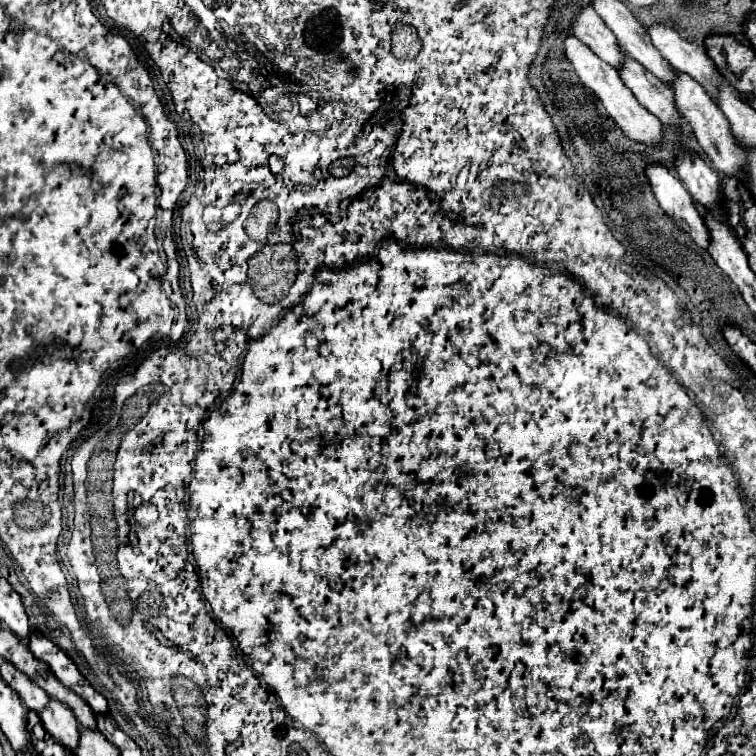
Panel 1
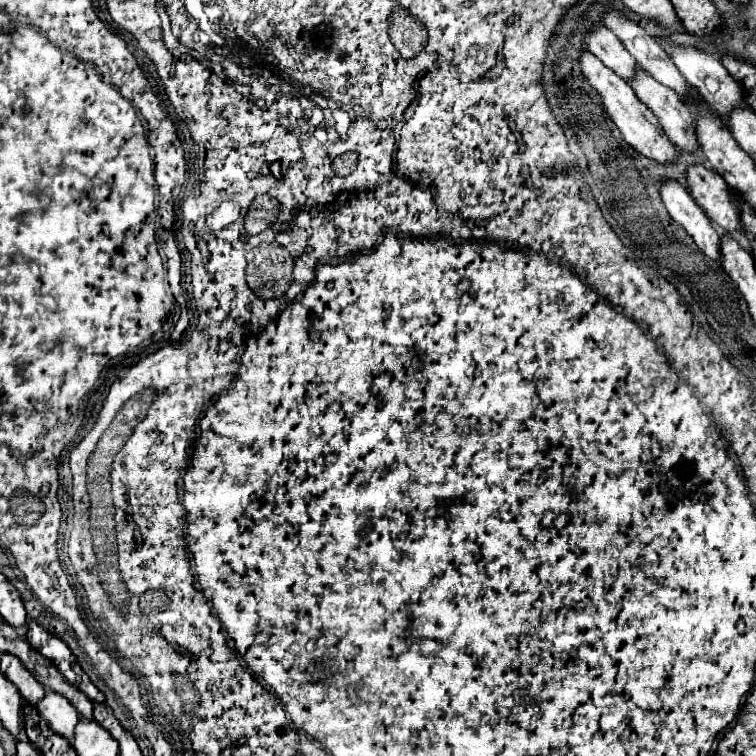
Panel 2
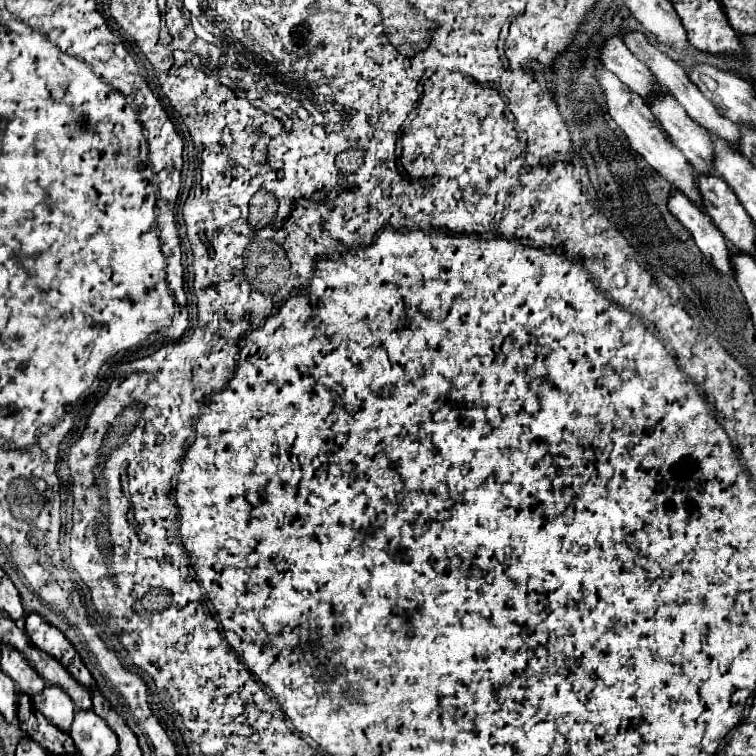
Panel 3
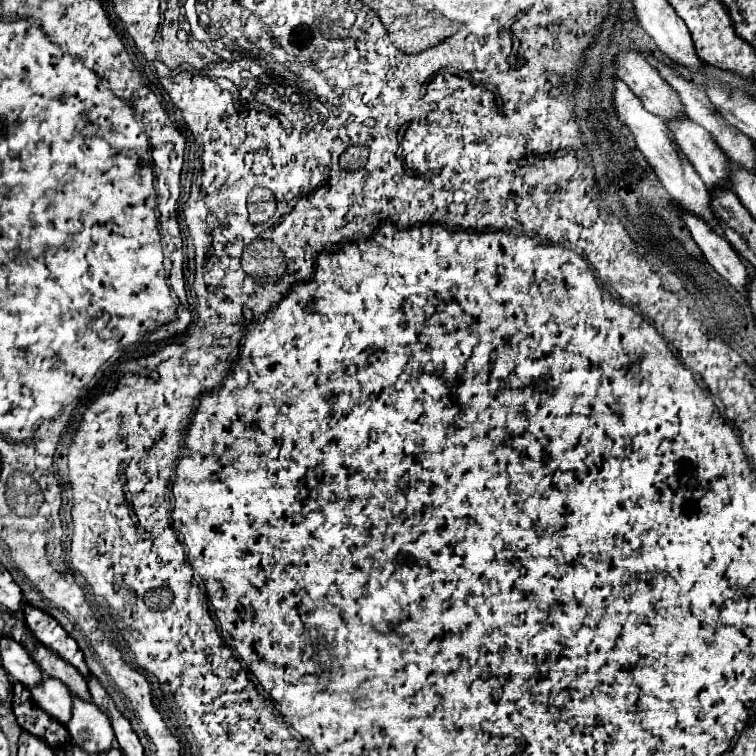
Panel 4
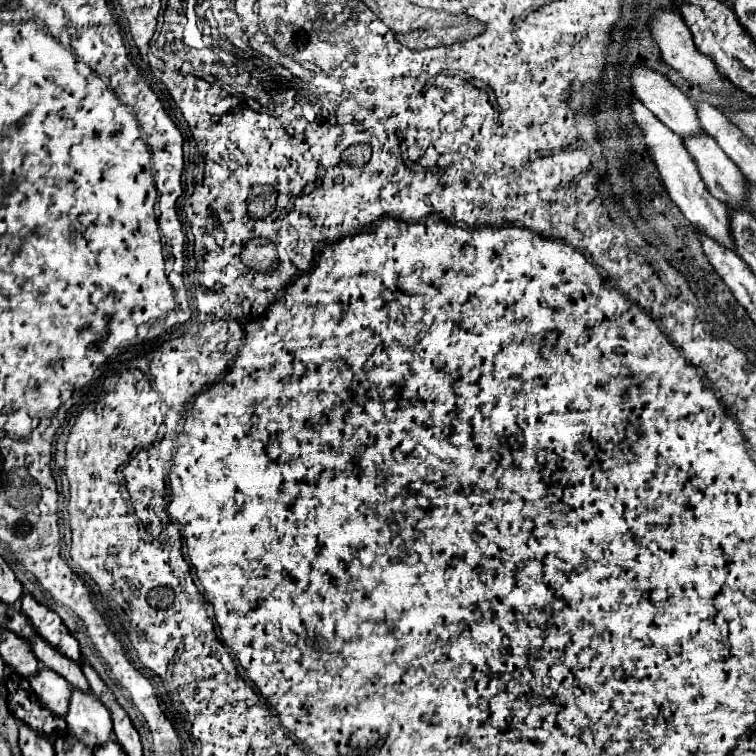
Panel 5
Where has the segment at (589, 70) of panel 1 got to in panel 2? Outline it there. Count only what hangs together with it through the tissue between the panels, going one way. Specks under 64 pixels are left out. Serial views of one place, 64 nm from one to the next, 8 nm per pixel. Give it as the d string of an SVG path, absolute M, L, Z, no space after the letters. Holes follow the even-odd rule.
M588 50L580 52L578 64L580 64L584 80L602 96L604 108L606 108L608 116L612 118L612 122L620 128L624 142L652 160L674 162L676 160L676 146L668 140L668 136L664 136L664 130L660 128L656 116L636 98L632 88L624 80L620 80L620 76L616 76L616 72L612 72L608 66L604 66L600 60L596 60L596 56L592 56L592 52L588 52Z

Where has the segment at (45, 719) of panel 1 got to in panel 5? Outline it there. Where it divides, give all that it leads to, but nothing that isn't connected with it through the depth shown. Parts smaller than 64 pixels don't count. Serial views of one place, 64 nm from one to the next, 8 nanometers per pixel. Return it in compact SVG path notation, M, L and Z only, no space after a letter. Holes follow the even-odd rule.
M40 668L40 672L32 676L28 682L36 692L40 704L44 704L44 708L48 708L56 716L66 716L68 700L72 694L72 688L66 680L62 680L56 672L48 668Z

